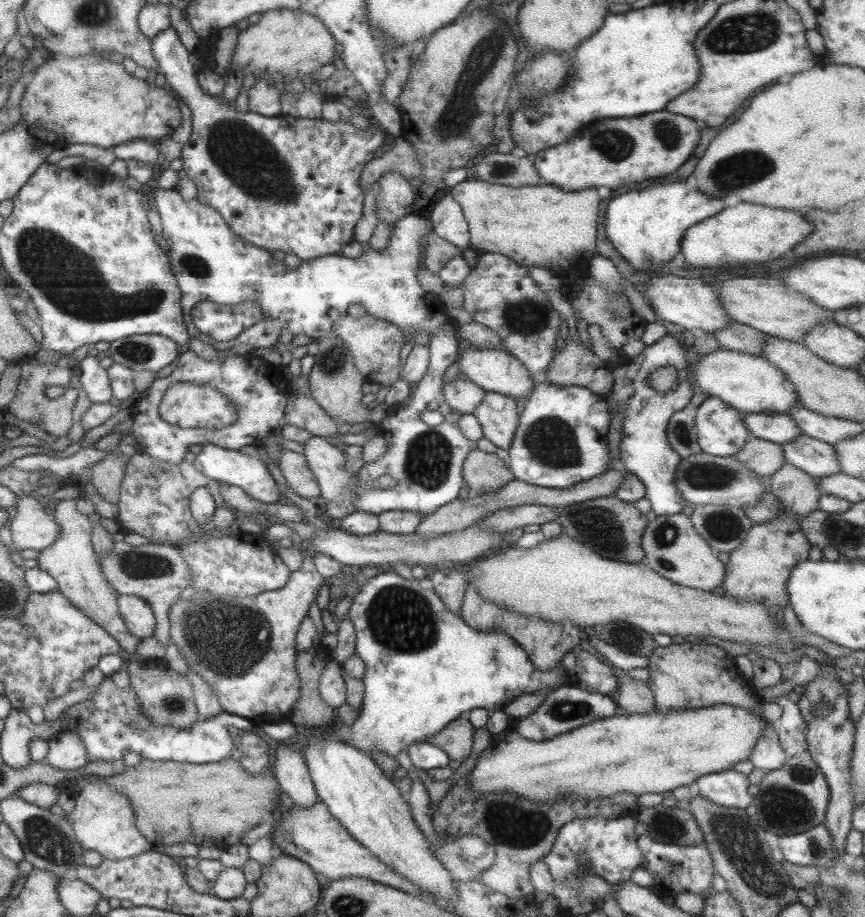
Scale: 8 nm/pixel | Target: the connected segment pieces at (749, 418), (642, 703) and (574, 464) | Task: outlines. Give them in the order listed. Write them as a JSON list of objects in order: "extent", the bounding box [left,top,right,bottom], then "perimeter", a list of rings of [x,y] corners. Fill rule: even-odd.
[{"extent":[744,413,804,445],"perimeter":[[[746,413],[744,422],[752,438],[762,438],[781,445],[804,433],[788,413]]]},{"extent":[614,678,655,715],"perimeter":[[[631,678],[623,680],[614,699],[626,715],[646,714],[655,708],[655,696],[648,683]]]},{"extent":[507,382,611,488],"perimeter":[[[536,382],[520,414],[507,466],[516,480],[546,488],[570,488],[600,476],[610,464],[607,434],[611,419],[603,395],[579,386]]]}]

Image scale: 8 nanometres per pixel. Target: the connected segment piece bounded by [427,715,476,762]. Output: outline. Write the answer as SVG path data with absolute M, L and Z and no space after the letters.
M468 715L458 717L446 727L428 736L428 742L448 753L450 759L465 761L472 754L472 739L475 726L468 720Z

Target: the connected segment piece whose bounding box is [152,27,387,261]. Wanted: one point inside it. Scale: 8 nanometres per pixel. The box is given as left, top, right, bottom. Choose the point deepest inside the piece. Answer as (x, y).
(285, 183)

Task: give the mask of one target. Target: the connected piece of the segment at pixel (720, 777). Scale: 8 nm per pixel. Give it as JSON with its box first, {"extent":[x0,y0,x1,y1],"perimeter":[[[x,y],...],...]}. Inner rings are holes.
{"extent":[696,769,754,810],"perimeter":[[[734,769],[713,772],[696,779],[700,796],[728,809],[745,810],[753,803],[754,798],[748,793],[750,784],[746,774]]]}

